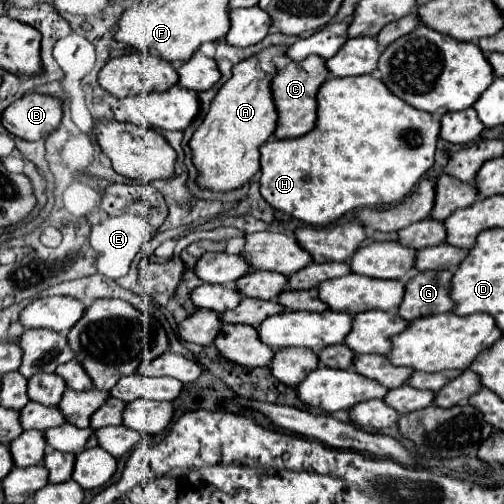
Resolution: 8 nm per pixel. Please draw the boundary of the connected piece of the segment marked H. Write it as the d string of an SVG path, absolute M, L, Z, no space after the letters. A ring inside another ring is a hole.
M330 78L318 92L316 128L300 138L270 140L260 148L260 192L276 210L282 210L310 226L326 226L354 208L378 208L394 204L412 190L428 168L432 168L438 134L438 118L404 104L404 100L398 96L392 96L380 78Z

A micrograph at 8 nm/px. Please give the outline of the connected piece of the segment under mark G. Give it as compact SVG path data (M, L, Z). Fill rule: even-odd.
M452 270L418 272L406 284L406 294L398 314L412 322L422 316L450 312L454 308L454 302L450 300L450 280Z

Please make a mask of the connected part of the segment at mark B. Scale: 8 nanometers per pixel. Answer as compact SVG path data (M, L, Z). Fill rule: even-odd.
M26 94L4 110L4 128L24 140L52 134L62 120L62 100L48 94Z

